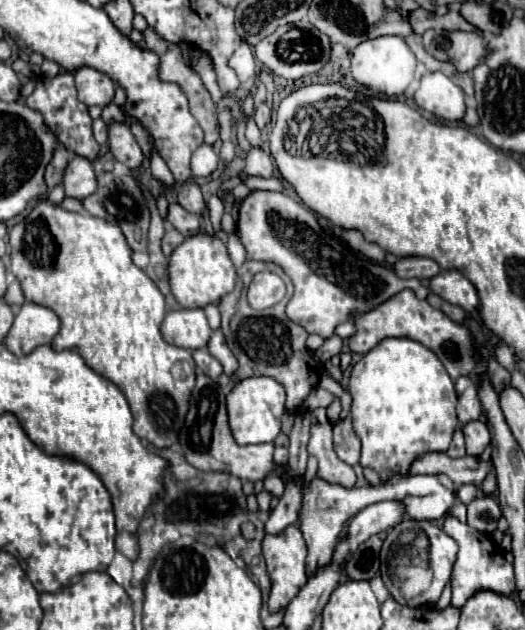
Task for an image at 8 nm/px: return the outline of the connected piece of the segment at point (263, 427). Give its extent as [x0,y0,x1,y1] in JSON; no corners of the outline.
[227,376,285,446]

